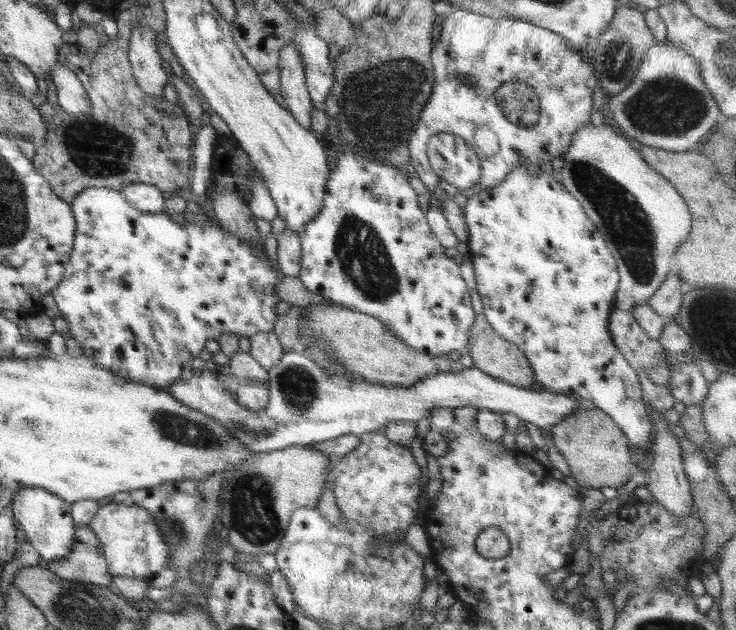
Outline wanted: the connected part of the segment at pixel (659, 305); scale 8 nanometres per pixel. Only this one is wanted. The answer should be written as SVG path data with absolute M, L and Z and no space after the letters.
M675 270L664 279L660 288L652 294L648 304L656 314L664 318L666 323L673 322L676 314L680 312L685 292L684 284Z

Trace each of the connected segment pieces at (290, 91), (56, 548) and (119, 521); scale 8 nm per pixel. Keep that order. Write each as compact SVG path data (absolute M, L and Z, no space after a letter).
M290 42L279 54L280 99L284 108L304 128L310 128L311 112L314 110L311 96L306 86L302 56L297 45Z
M36 486L18 487L12 495L11 512L17 525L26 533L28 542L46 562L62 559L74 543L75 524L70 515L72 503Z
M133 502L109 503L102 506L88 524L98 535L104 558L112 576L127 576L149 581L160 570L168 568L170 550L152 516Z

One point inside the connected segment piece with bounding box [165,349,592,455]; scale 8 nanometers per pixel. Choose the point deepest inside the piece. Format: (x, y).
(305, 405)

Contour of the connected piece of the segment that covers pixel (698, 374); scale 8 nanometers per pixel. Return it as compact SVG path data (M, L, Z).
M672 363L670 373L672 378L667 386L676 401L687 406L703 402L708 394L709 382L697 364Z

